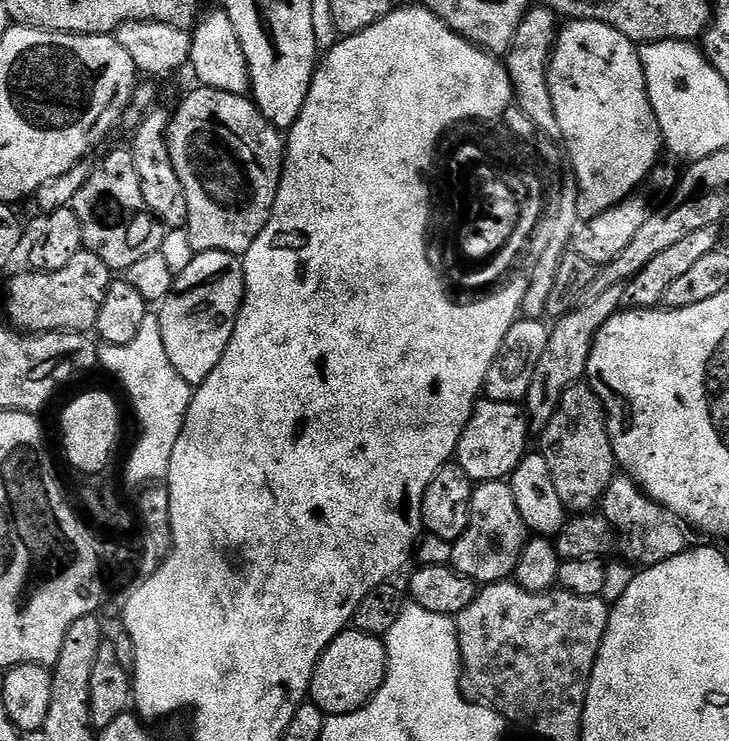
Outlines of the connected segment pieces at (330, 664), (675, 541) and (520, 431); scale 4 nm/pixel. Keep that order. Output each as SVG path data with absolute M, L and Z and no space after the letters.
M345 630L338 633L321 654L312 675L311 703L331 718L358 710L384 685L388 673L388 650L385 641L365 632Z
M627 474L617 475L610 482L602 501L602 515L608 519L613 533L618 537L618 548L632 564L640 564L641 569L652 568L666 562L678 554L688 551L689 525L670 509L663 508L651 499L647 492Z
M482 398L473 408L466 430L456 447L455 461L473 483L503 481L524 459L530 437L527 413L520 404Z

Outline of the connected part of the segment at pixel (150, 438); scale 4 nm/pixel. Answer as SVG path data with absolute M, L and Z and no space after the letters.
M152 310L148 312L132 342L126 345L103 345L97 351L97 361L126 390L140 430L136 445L128 456L125 478L132 484L144 484L142 486L155 485L155 480L163 481L168 474L170 454L174 454L174 445L192 401L193 389L174 370L173 364L166 357L166 350L161 342L159 313Z

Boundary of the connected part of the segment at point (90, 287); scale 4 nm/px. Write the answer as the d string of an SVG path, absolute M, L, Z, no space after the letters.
M82 250L77 256L70 258L70 262L62 266L62 270L54 270L53 272L35 271L24 272L21 276L16 276L9 282L7 323L13 329L24 334L39 334L42 332L91 333L96 327L96 319L100 313L102 302L108 293L108 287L113 282L113 269L108 268L102 258L98 258L92 252Z

